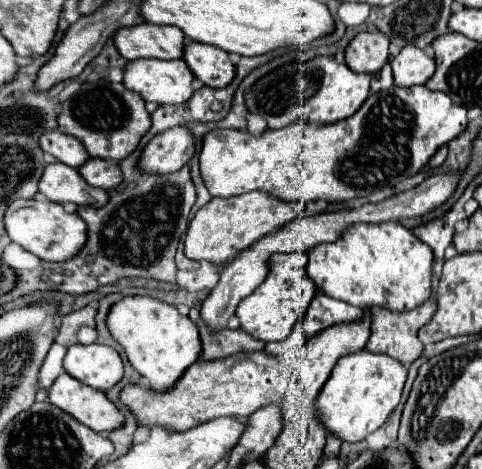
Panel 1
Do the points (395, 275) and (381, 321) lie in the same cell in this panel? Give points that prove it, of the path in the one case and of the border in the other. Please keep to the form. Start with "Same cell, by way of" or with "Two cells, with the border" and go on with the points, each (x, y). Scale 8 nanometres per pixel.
Two cells, with the border (370, 309), (381, 307), (386, 311), (408, 312), (421, 307), (421, 304), (432, 299)

